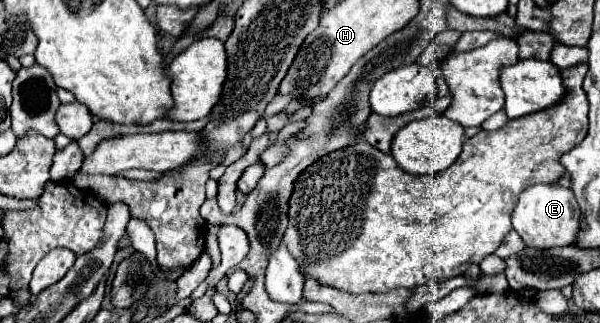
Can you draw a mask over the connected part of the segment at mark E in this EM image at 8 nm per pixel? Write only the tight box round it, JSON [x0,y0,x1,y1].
[512,184,580,246]

